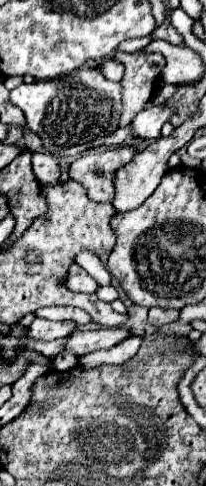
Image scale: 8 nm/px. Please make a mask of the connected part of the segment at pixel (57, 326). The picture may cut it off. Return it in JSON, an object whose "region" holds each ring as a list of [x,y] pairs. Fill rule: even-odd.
{"region":[[[35,317],[35,321],[29,325],[29,337],[41,341],[53,341],[65,337],[67,333],[73,333],[75,329],[77,329],[75,321],[49,321],[43,317]]]}

